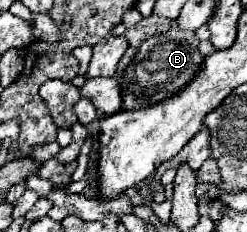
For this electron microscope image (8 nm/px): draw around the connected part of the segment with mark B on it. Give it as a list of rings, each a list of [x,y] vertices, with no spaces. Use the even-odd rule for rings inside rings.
[[[172,23],[170,31],[164,35],[154,35],[146,43],[140,45],[138,55],[130,61],[130,65],[122,73],[120,89],[122,89],[122,107],[120,111],[132,111],[162,103],[182,91],[202,69],[204,55],[198,51],[200,39],[194,31],[182,31],[178,23]]]

